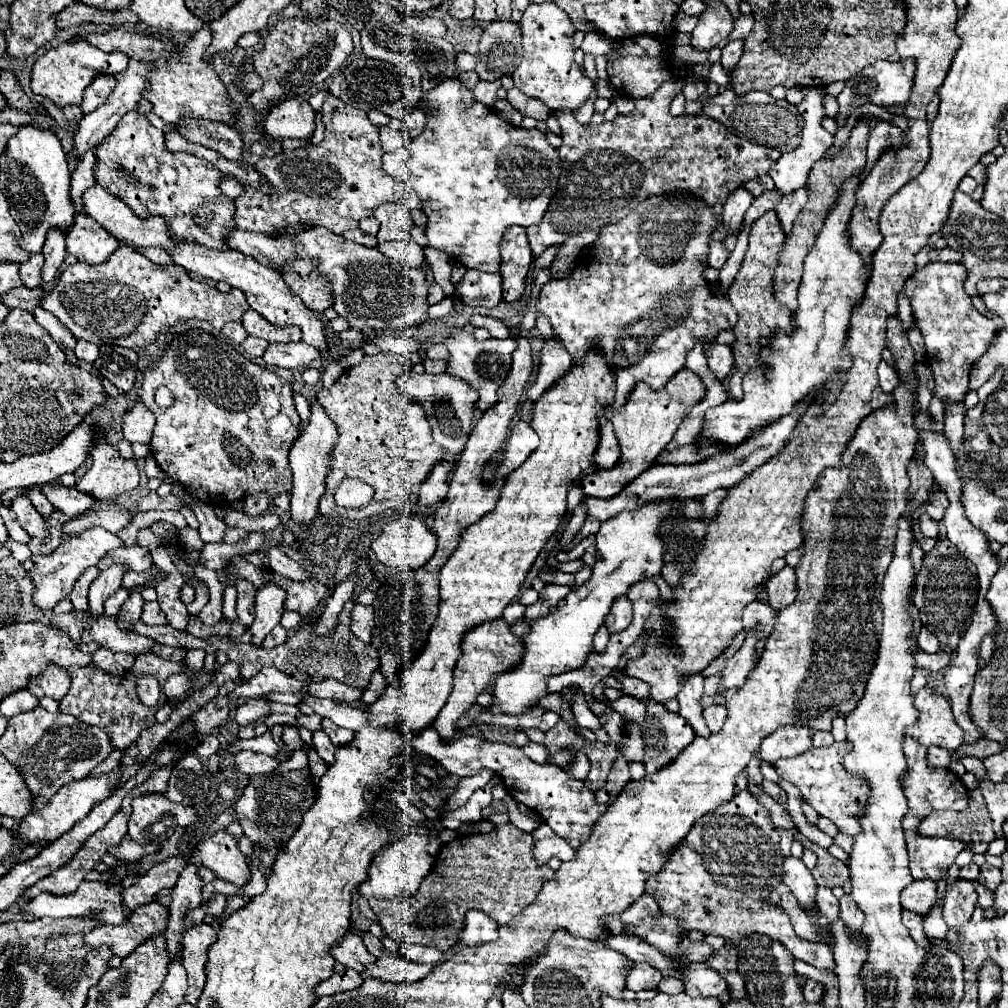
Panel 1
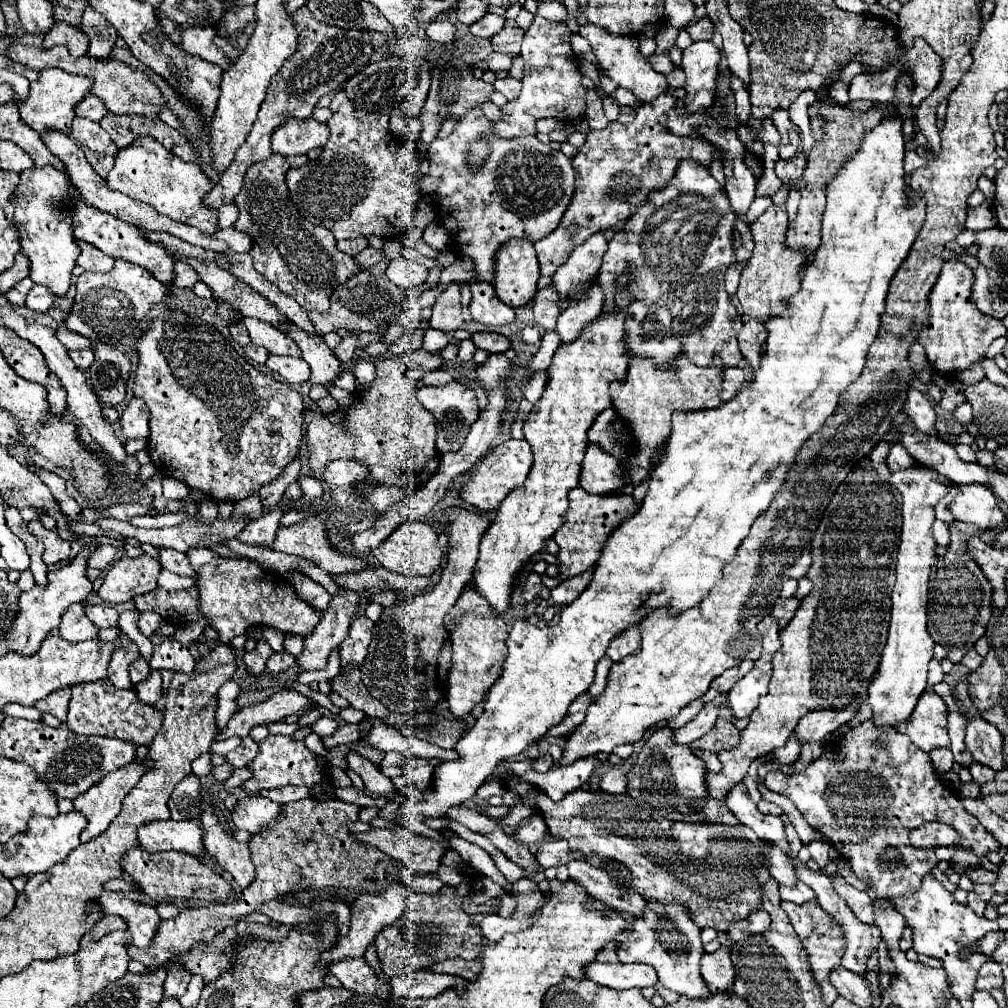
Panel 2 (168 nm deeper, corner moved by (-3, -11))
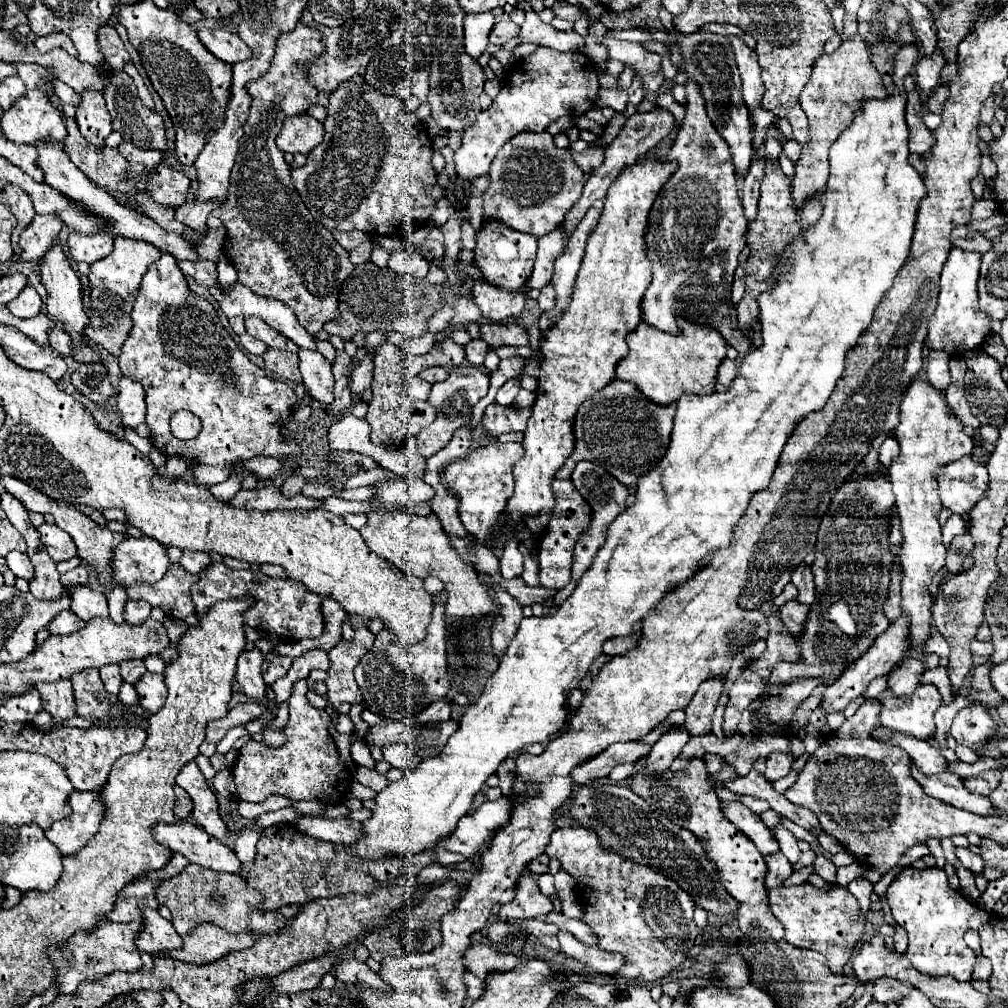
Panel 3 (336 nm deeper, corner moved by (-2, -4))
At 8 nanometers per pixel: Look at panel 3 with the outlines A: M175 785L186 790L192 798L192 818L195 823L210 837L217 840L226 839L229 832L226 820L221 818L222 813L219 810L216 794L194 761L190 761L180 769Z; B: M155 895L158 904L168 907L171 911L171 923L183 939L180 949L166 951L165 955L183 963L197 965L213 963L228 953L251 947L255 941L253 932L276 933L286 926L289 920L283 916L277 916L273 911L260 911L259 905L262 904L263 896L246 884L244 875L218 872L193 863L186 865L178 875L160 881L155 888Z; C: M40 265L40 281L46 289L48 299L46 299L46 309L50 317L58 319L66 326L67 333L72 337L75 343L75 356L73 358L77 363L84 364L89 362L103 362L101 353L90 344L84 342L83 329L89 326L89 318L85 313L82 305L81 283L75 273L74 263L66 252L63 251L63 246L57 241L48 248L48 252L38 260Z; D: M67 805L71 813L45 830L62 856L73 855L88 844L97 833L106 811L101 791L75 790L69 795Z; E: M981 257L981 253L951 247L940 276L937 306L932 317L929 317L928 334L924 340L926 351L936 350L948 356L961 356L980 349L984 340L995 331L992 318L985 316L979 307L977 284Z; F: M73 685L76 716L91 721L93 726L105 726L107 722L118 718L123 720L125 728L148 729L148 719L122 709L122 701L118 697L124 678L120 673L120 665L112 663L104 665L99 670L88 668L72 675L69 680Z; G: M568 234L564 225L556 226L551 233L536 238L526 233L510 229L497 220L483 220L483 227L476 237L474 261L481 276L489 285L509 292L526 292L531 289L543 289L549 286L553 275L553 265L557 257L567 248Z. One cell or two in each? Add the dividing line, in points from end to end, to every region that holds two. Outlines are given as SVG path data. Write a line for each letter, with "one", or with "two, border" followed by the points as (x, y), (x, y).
A: one
B: two, border (251, 933), (246, 929), (230, 932), (213, 922), (206, 921), (197, 924), (182, 936)
C: one
D: one
E: one
F: two, border (99, 670), (103, 686), (109, 693), (117, 696)
G: two, border (537, 238), (536, 255), (531, 275), (526, 281), (527, 290)

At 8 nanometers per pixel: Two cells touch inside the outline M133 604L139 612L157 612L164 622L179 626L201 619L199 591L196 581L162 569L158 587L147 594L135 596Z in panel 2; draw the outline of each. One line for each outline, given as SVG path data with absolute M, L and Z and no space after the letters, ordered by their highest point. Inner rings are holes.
M162 569L162 572L159 574L158 587L167 591L191 589L196 587L196 581L194 579L190 579L188 576L179 576Z
M157 587L152 592L132 599L139 612L157 612L164 622L171 625L189 624L202 618L198 610L199 591L196 587L177 591L167 591Z

